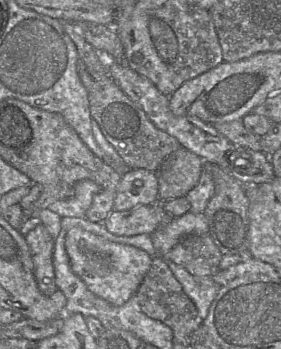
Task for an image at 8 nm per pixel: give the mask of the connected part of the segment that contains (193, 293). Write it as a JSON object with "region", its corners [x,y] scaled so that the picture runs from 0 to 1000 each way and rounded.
{"region":[[[605,745],[587,751],[648,817],[655,837],[694,871],[708,905],[726,917],[740,905],[747,877],[772,851],[786,822],[758,805],[754,794],[683,788],[662,771]]]}

